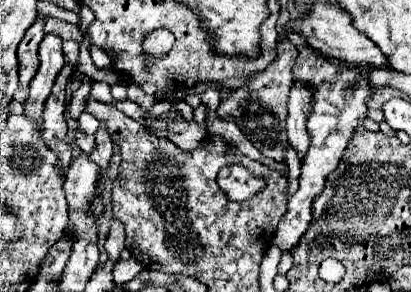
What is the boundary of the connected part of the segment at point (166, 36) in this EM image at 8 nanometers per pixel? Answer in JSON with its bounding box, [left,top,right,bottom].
[143,30,175,68]

